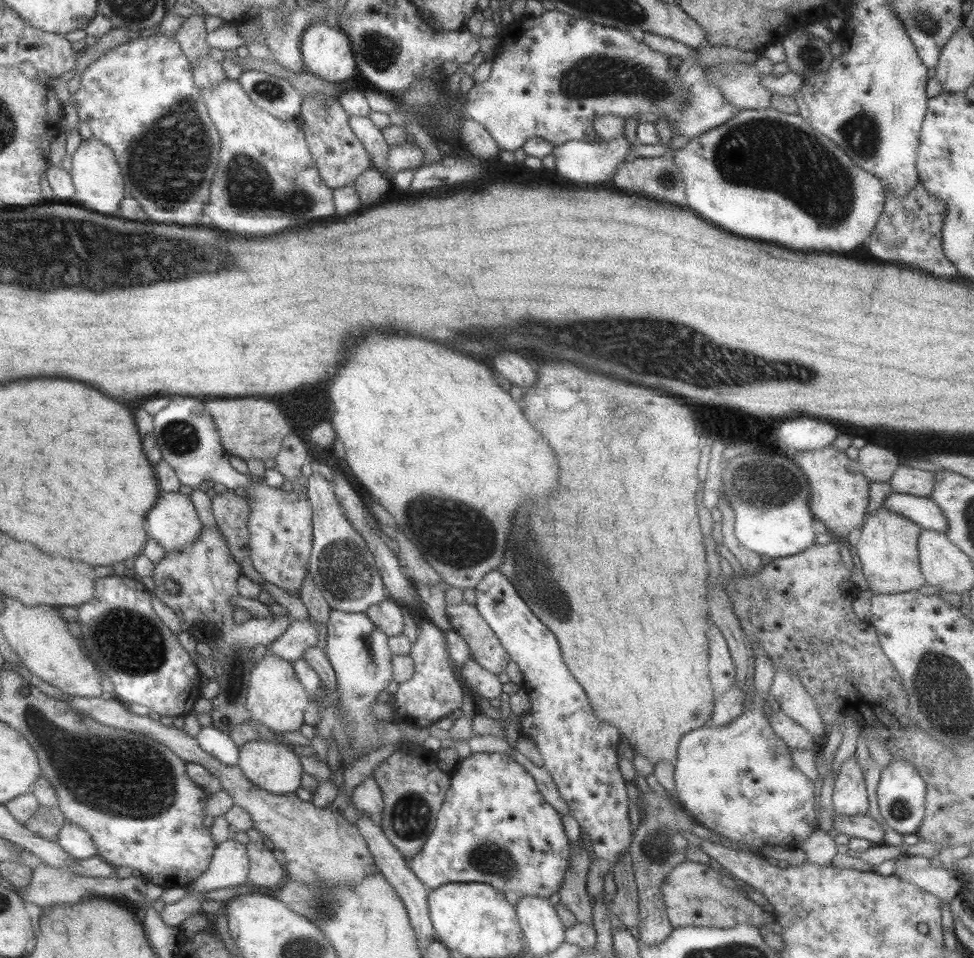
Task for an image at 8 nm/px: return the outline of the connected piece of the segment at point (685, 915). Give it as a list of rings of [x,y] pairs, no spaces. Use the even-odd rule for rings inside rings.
[[[685,859],[675,865],[665,876],[660,887],[665,912],[672,928],[679,926],[707,926],[707,928],[733,928],[737,924],[768,926],[775,922],[771,913],[763,911],[761,905],[745,897],[742,883],[724,872],[716,872],[709,864]]]

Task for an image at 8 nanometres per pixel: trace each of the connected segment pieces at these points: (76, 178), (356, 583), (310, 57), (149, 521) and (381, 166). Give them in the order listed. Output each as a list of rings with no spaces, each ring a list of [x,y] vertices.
[[[91,136],[87,140],[81,140],[81,144],[71,155],[71,164],[69,174],[75,190],[75,198],[72,202],[79,202],[87,210],[95,210],[95,212],[109,214],[109,216],[119,216],[119,201],[126,194],[123,188],[121,168],[113,152]]]
[[[315,468],[307,478],[305,494],[313,509],[313,516],[311,516],[312,550],[308,560],[311,580],[330,609],[364,613],[365,608],[387,598],[387,592],[381,582],[377,567],[375,567],[373,555],[365,539],[353,529],[353,525],[345,518],[333,494],[330,482],[317,473]]]
[[[317,21],[309,24],[301,34],[299,51],[301,51],[304,63],[303,70],[313,74],[316,78],[319,77],[321,80],[333,83],[353,79],[356,65],[350,42],[345,32],[341,32],[336,26],[329,27],[326,23]]]
[[[159,491],[153,508],[143,518],[143,527],[165,553],[179,553],[194,544],[202,524],[189,496]]]
[[[348,116],[348,123],[357,140],[371,158],[372,168],[377,169],[387,180],[393,180],[395,173],[387,169],[387,150],[390,146],[385,143],[383,134],[367,116]]]

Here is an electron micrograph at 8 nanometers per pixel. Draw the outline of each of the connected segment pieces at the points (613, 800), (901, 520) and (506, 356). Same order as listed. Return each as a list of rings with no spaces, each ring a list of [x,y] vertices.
[[[491,570],[481,576],[474,588],[474,607],[523,673],[522,687],[530,698],[528,710],[518,716],[509,714],[503,721],[505,724],[516,721],[518,734],[533,740],[543,760],[543,770],[553,780],[580,830],[589,836],[595,858],[617,865],[632,838],[627,786],[618,768],[617,746],[621,736],[617,728],[593,714],[583,688],[573,680],[561,658],[555,636],[529,610],[505,575]]]
[[[880,507],[867,516],[861,526],[859,540],[853,545],[861,562],[861,572],[872,593],[886,595],[909,592],[926,584],[917,557],[917,536],[922,529],[907,517],[887,511],[885,507]]]
[[[497,350],[494,354],[495,356],[491,358],[493,368],[503,378],[512,384],[517,384],[522,390],[526,390],[535,384],[537,376],[525,358],[521,358],[517,353],[508,350]]]

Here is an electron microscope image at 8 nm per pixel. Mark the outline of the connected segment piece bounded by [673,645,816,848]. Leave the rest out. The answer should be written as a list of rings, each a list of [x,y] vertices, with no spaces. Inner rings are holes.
[[[753,645],[753,654],[755,660],[755,673],[753,673],[753,699],[749,701],[749,705],[743,709],[741,715],[737,719],[731,721],[729,724],[723,726],[711,726],[705,724],[699,728],[694,728],[681,736],[677,748],[677,763],[674,765],[673,779],[675,781],[675,789],[677,797],[682,803],[682,808],[685,812],[695,820],[698,825],[705,827],[712,832],[725,836],[729,840],[739,841],[754,848],[761,848],[763,846],[783,846],[794,847],[799,846],[813,831],[815,831],[815,796],[813,795],[814,782],[808,780],[795,766],[793,765],[791,757],[791,750],[787,744],[784,744],[777,735],[772,731],[767,718],[763,713],[763,698],[769,692],[769,686],[774,675],[774,668],[769,662],[769,657],[765,655],[765,651],[761,651],[761,647]]]

